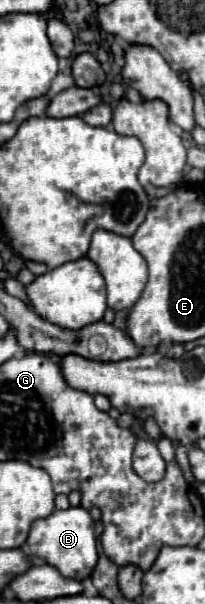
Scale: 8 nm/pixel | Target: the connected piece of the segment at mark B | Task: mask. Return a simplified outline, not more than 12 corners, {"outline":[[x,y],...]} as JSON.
{"outline":[[84,507],[56,509],[30,527],[26,547],[64,577],[98,561]]}

